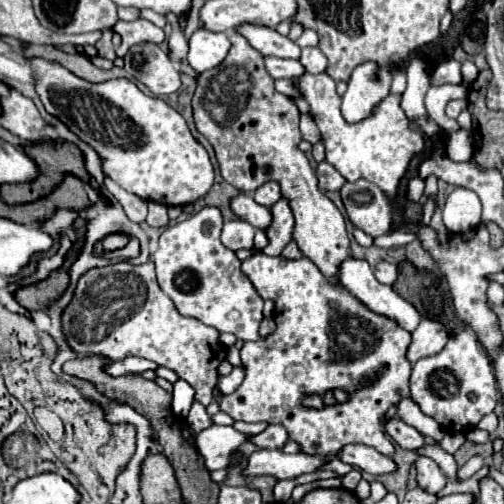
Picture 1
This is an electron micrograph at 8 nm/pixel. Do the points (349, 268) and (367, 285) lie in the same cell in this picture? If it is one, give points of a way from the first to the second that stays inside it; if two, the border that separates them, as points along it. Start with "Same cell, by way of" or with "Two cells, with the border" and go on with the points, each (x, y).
Same cell, by way of (356, 277)

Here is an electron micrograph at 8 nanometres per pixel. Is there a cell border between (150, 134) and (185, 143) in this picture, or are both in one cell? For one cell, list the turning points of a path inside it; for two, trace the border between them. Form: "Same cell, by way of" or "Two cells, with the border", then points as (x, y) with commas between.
Same cell, by way of (174, 144)

